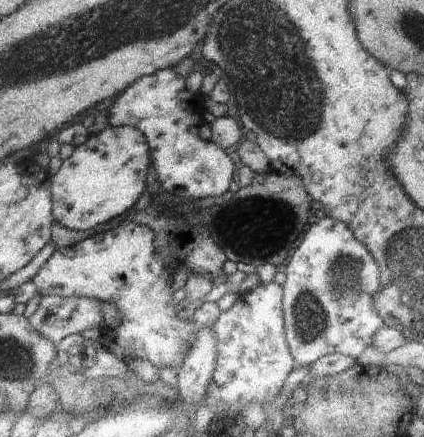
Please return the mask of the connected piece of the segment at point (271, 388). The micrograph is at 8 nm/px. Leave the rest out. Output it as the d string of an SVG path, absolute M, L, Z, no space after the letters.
M265 283L249 293L238 295L236 303L219 316L213 329L218 341L218 362L214 384L209 387L209 393L204 399L209 402L207 420L223 421L223 418L239 415L229 414L228 406L217 403L221 401L221 397L227 397L229 403L237 403L239 391L229 391L229 383L233 379L241 379L245 383L245 389L241 391L245 399L245 403L241 403L243 409L261 409L262 403L267 403L271 397L277 395L277 391L283 387L297 365L286 338L283 285Z

